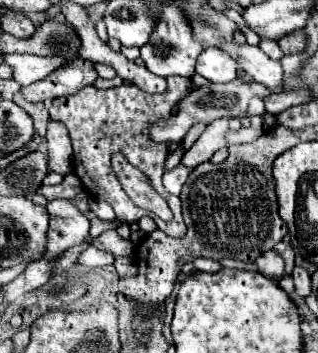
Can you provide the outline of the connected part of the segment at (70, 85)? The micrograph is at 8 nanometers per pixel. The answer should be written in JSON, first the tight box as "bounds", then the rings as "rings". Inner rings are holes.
{"bounds":[20,59,98,103],"rings":[[[76,59],[74,63],[70,63],[70,67],[68,65],[58,67],[46,79],[40,79],[28,87],[22,87],[20,93],[26,101],[40,103],[40,101],[72,95],[74,91],[78,91],[86,85],[92,85],[92,81],[96,77],[98,77],[98,73],[94,71],[90,61]]]}

